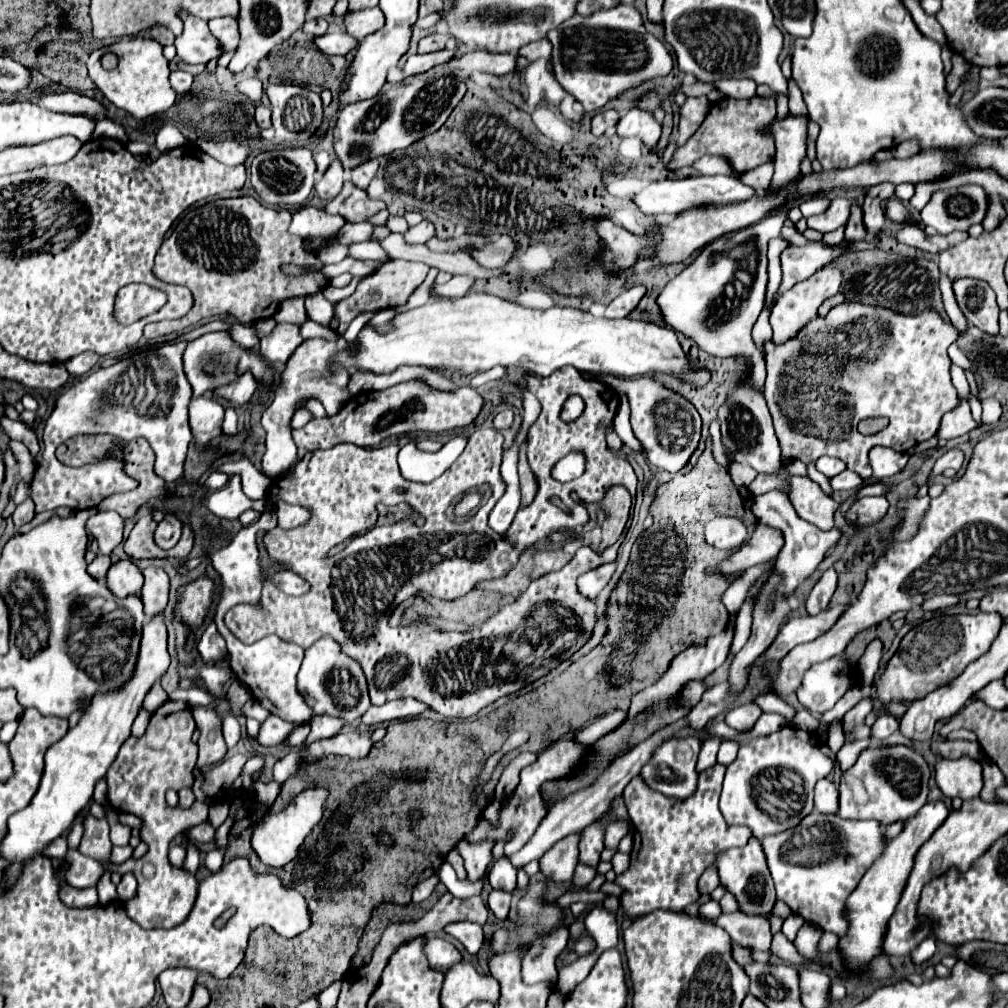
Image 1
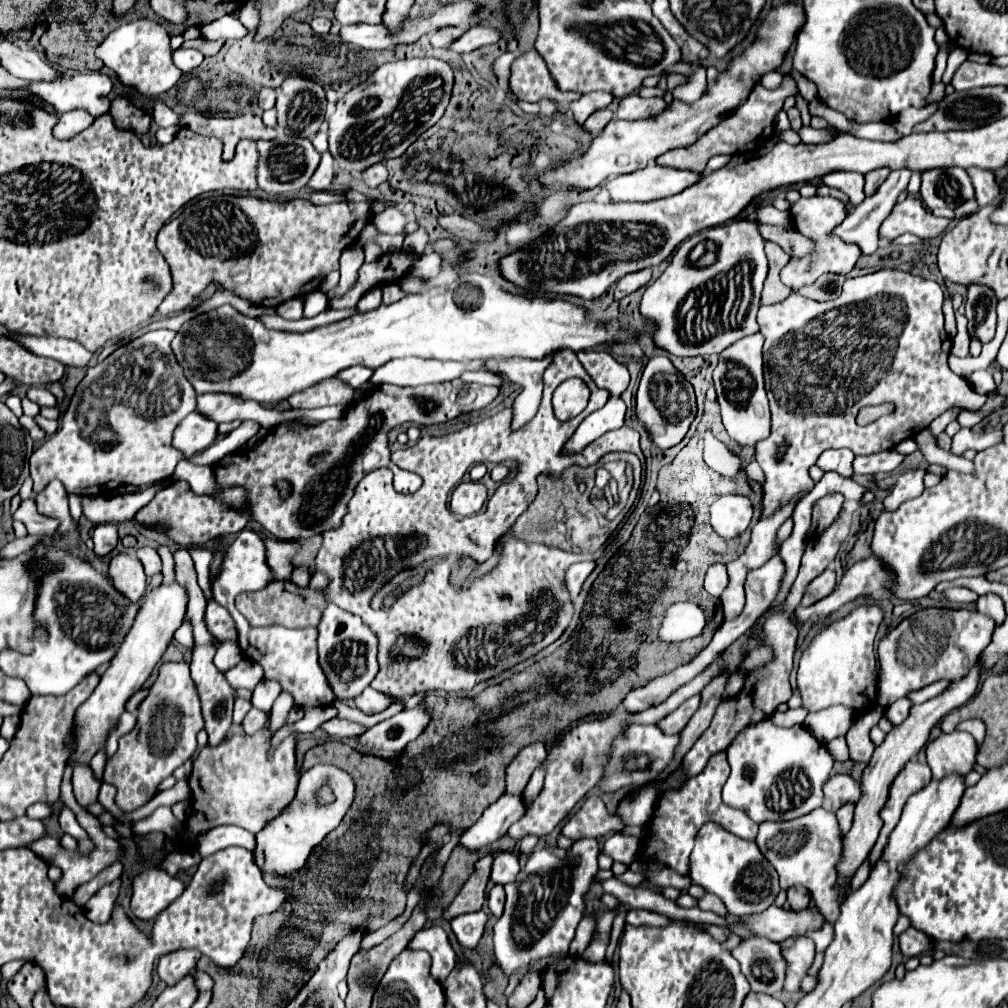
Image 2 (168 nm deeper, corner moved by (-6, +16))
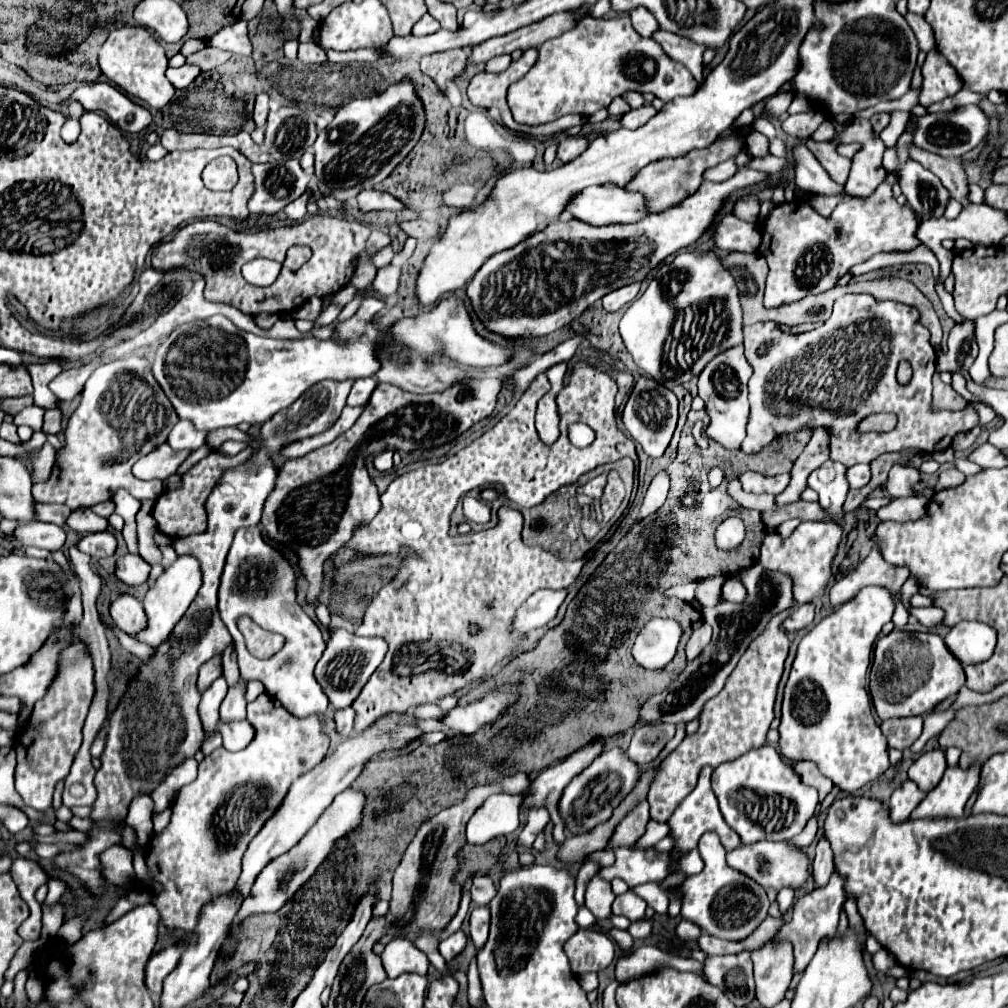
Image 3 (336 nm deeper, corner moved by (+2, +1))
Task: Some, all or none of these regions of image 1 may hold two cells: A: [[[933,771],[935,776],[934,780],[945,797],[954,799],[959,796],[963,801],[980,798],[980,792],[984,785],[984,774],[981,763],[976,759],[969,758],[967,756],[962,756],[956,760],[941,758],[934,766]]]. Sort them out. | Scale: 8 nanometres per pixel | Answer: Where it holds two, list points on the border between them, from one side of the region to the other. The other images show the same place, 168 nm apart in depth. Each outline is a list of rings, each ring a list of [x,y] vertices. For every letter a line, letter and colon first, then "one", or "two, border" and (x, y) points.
A: one

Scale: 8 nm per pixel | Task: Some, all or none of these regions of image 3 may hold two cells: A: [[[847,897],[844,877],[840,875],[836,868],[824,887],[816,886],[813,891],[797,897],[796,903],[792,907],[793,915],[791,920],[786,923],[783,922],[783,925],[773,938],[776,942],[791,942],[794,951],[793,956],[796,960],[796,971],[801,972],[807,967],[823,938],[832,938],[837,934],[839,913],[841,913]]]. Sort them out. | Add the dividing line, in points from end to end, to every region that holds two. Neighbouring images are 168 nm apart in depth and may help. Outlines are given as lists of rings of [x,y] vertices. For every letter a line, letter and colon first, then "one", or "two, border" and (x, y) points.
A: one

